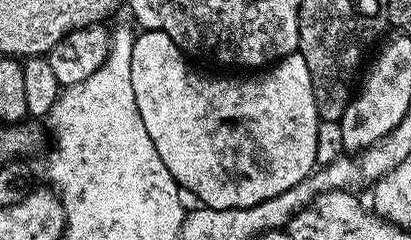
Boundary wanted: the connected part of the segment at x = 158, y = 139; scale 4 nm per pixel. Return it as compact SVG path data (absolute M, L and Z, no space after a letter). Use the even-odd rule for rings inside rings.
M141 30L132 40L130 53L130 85L134 85L134 101L138 101L138 113L142 117L142 125L146 125L146 133L150 133L150 141L154 141L154 149L158 149L158 157L162 157L162 165L170 169L177 183L185 192L200 198L199 202L214 209L246 209L266 201L270 197L278 197L278 193L286 193L286 189L294 189L298 181L307 179L317 166L316 150L320 147L320 130L322 124L320 114L314 101L314 89L310 81L310 69L306 69L306 61L299 53L293 53L279 60L259 73L252 73L249 79L219 79L216 75L203 75L195 71L187 63L185 52L180 46L161 31Z

